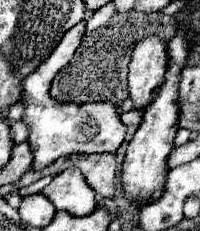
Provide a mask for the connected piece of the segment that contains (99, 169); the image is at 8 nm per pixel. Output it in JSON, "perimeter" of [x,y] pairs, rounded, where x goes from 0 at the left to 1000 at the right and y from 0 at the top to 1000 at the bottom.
{"perimeter":[[[500,662],[500,671],[350,671],[350,680],[300,680],[260,714],[170,740],[150,732],[130,758],[100,775],[100,810],[130,810],[230,758],[290,758],[330,723],[380,714],[440,801],[510,853],[570,853],[570,766],[580,766],[580,671],[560,662]]]}

